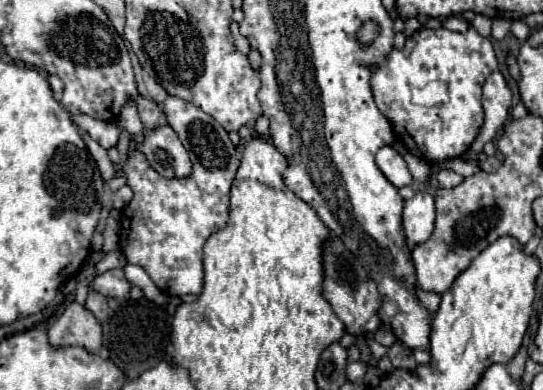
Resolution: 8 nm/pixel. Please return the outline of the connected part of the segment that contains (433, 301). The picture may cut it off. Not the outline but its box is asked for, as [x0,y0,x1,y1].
[416,287,440,315]

